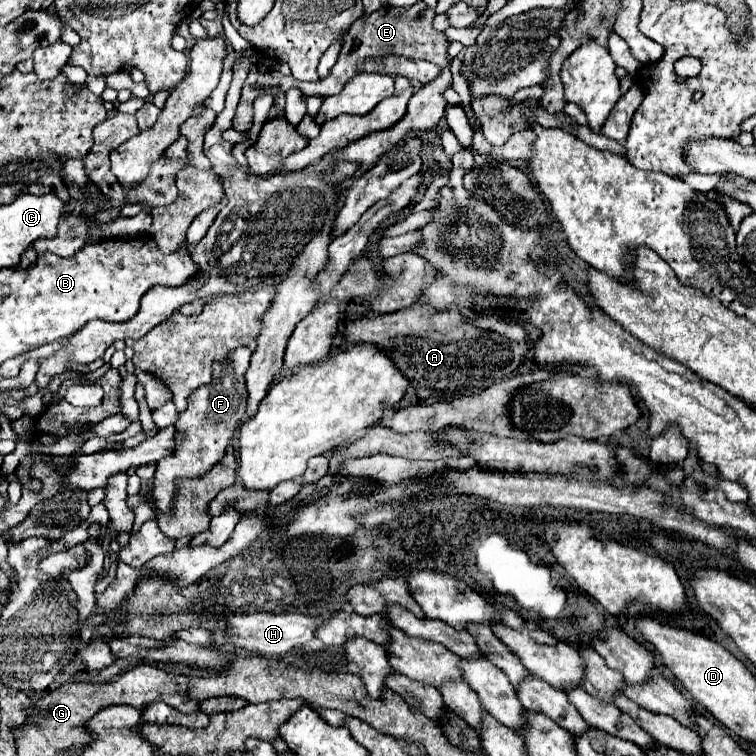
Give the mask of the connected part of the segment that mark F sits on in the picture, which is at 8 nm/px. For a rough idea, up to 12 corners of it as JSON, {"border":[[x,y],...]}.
{"border":[[239,346],[189,396],[177,448],[157,462],[153,498],[169,512],[175,480],[199,478],[243,422]]}

